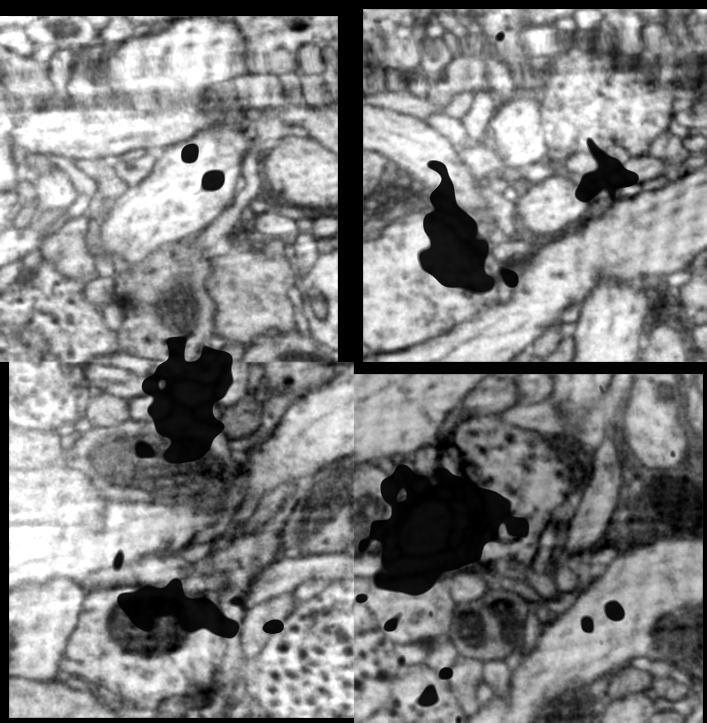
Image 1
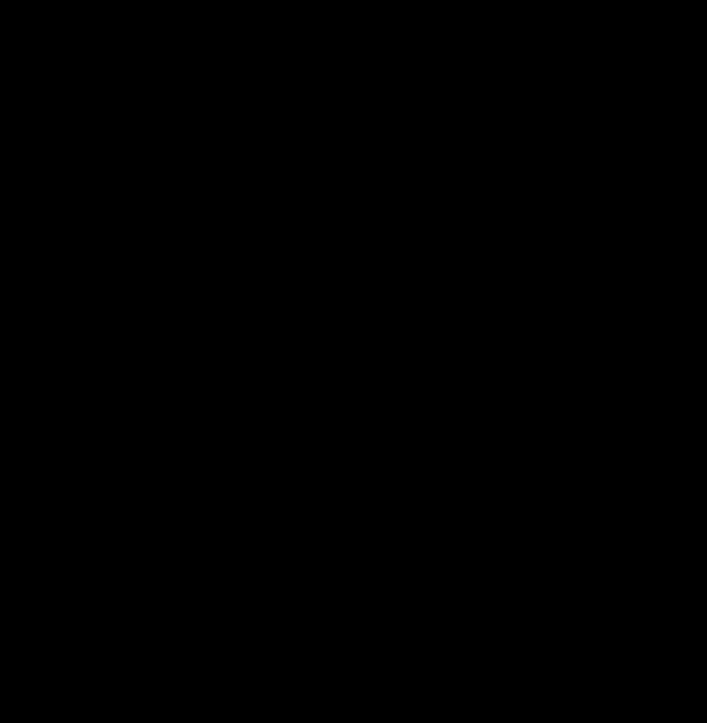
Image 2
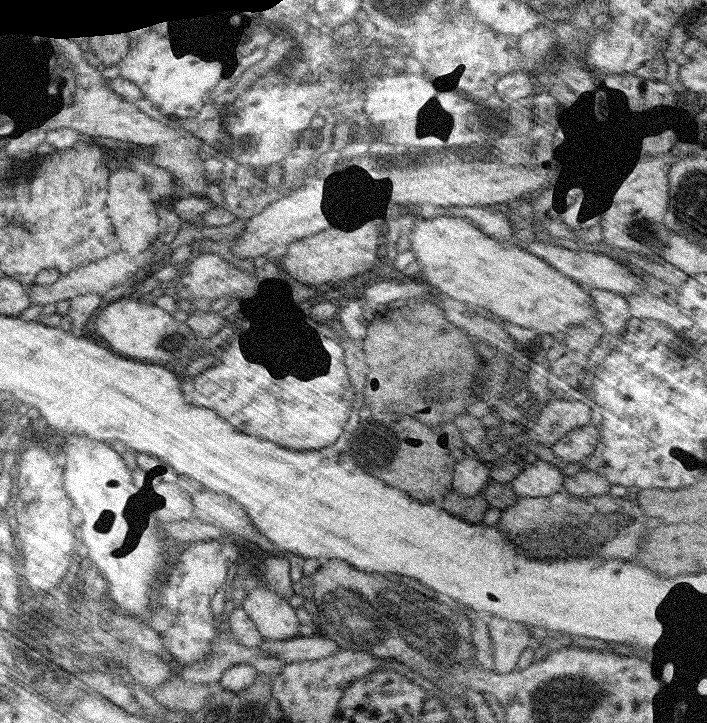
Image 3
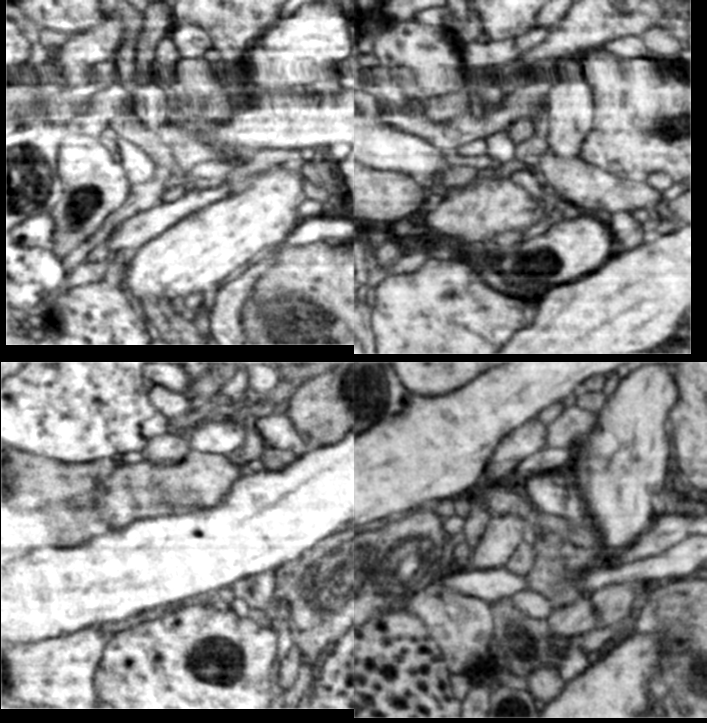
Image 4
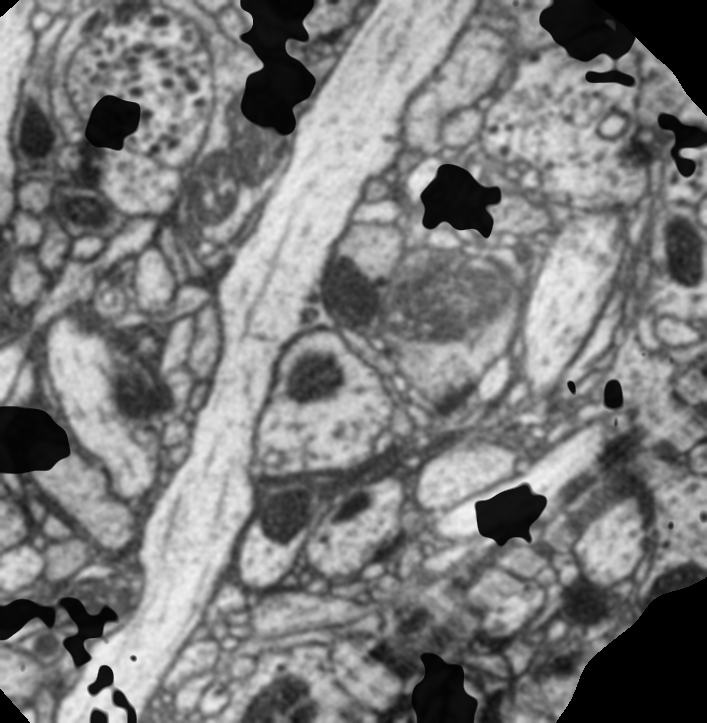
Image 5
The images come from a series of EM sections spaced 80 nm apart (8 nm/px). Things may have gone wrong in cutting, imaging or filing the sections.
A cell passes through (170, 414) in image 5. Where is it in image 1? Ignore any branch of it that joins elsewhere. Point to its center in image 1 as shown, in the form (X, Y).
(535, 386)

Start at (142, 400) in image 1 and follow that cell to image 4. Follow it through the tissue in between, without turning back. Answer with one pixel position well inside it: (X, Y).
(215, 438)

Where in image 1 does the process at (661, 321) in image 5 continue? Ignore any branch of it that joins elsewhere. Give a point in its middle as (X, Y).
(57, 190)

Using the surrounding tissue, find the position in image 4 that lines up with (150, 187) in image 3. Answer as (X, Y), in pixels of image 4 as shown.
(547, 108)

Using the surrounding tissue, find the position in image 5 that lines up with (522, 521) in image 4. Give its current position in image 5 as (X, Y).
(147, 302)

